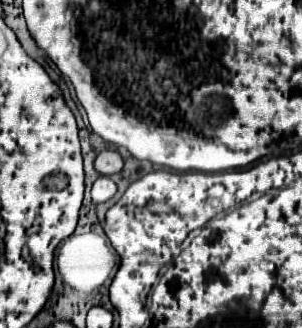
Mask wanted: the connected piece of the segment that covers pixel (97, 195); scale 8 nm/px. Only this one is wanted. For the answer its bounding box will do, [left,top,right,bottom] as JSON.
[92,177,116,203]

